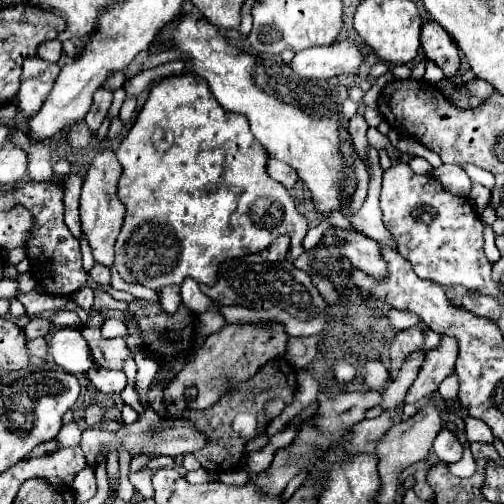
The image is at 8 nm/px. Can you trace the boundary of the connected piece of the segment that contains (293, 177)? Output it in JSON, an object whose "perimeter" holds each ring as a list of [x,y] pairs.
{"perimeter":[[[274,158],[268,160],[268,174],[270,174],[274,180],[278,180],[282,186],[286,186],[288,190],[298,182],[296,170],[292,170],[292,166],[288,166],[288,164],[280,162],[280,160],[274,160]]]}

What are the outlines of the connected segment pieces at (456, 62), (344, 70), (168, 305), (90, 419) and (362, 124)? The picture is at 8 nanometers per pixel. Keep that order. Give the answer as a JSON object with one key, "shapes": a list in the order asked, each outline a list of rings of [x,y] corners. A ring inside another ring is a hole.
{"shapes":[[[[428,22],[422,28],[422,50],[428,60],[438,64],[444,72],[444,78],[458,78],[462,76],[462,56],[452,38],[436,24]]],[[[344,38],[332,46],[298,52],[292,62],[292,70],[308,80],[328,80],[340,74],[356,74],[362,60],[360,48],[350,38]]],[[[177,285],[167,286],[158,293],[161,307],[168,313],[174,313],[182,303]]],[[[92,404],[92,406],[88,406],[88,408],[84,410],[84,422],[86,422],[88,426],[100,424],[100,420],[102,420],[102,410],[100,410],[100,406]]],[[[354,116],[350,118],[350,136],[352,136],[352,142],[356,146],[356,152],[360,154],[360,158],[366,158],[366,146],[368,146],[368,140],[366,140],[366,130],[368,130],[368,124],[364,120],[364,116]]]]}

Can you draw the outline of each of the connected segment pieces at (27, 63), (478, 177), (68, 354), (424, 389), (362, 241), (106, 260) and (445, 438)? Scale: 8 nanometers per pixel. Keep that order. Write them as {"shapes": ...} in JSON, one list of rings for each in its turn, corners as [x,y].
{"shapes":[[[[28,58],[24,60],[22,66],[22,86],[18,90],[18,108],[22,110],[24,118],[30,118],[32,114],[36,114],[44,100],[48,98],[54,80],[60,72],[58,64],[46,62],[42,58]]],[[[466,164],[464,170],[468,170],[468,176],[470,176],[474,182],[478,182],[478,184],[482,184],[482,186],[486,186],[486,188],[492,190],[492,186],[494,186],[494,176],[492,176],[490,172],[486,172],[486,170],[478,168],[478,166],[472,166],[472,164]]],[[[58,328],[52,332],[52,358],[58,366],[62,366],[70,374],[82,374],[88,372],[94,362],[92,354],[88,350],[88,344],[84,342],[80,330],[76,328]]],[[[442,336],[440,346],[426,352],[426,360],[420,368],[420,374],[410,386],[403,404],[414,404],[424,396],[436,392],[440,382],[454,370],[456,358],[458,358],[458,342],[450,336]]],[[[332,228],[324,234],[322,238],[326,244],[342,244],[342,252],[344,256],[352,262],[352,266],[356,266],[358,270],[362,270],[364,274],[376,278],[378,282],[382,282],[388,276],[388,268],[384,266],[384,258],[380,254],[380,244],[364,234],[358,232],[350,232],[350,230],[342,230],[342,228]]],[[[106,148],[104,152],[100,152],[92,166],[88,168],[88,174],[84,178],[82,184],[82,196],[80,196],[80,218],[82,218],[82,232],[92,248],[92,256],[96,262],[104,264],[104,266],[112,266],[114,264],[114,244],[116,238],[120,234],[122,222],[124,222],[124,204],[118,200],[116,188],[118,188],[118,178],[122,174],[122,166],[116,158],[116,154]]],[[[440,430],[438,438],[434,440],[434,454],[438,456],[438,460],[452,464],[458,462],[462,458],[462,444],[456,440],[456,436],[450,430]]]]}

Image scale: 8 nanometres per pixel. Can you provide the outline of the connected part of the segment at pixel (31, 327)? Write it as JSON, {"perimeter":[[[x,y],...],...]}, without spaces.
{"perimeter":[[[32,318],[32,320],[28,322],[28,326],[24,328],[24,334],[26,334],[28,340],[34,340],[34,338],[38,338],[38,336],[46,336],[46,334],[50,332],[50,328],[52,328],[52,322],[50,322],[50,320]]]}

